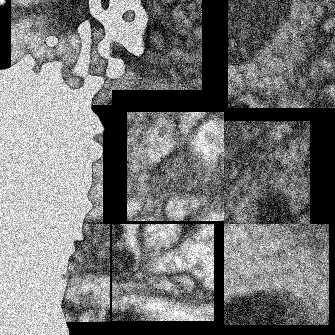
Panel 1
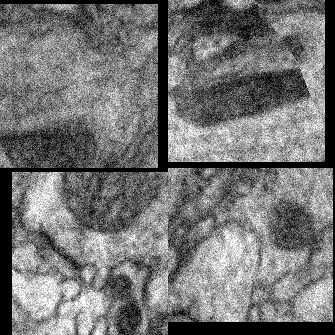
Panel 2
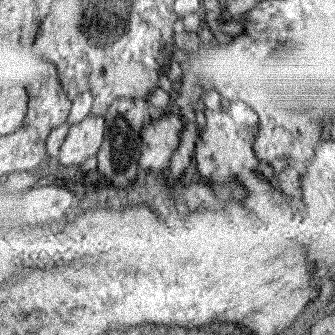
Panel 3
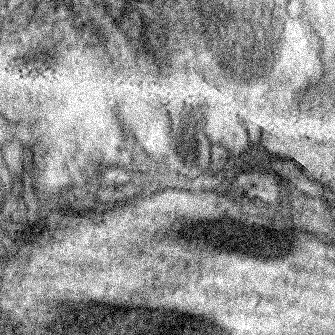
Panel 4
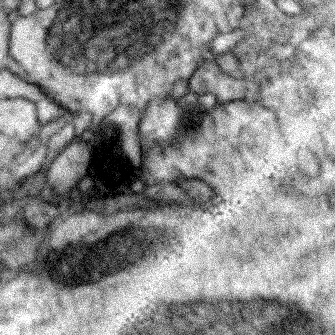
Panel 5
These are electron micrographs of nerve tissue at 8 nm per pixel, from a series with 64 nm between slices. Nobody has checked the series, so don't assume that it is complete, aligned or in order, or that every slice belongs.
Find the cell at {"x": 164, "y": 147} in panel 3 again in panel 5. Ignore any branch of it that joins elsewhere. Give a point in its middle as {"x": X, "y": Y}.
{"x": 162, "y": 116}

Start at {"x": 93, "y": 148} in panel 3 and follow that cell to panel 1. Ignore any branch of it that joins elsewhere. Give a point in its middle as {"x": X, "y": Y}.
{"x": 217, "y": 137}

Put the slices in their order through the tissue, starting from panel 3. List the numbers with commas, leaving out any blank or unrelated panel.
3, 4, 2, 1, 5

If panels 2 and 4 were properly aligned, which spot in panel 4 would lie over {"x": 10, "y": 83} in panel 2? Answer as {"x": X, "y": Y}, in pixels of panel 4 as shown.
{"x": 112, "y": 257}

